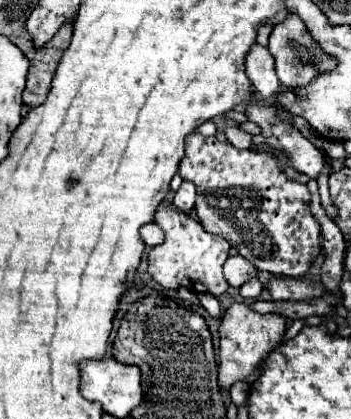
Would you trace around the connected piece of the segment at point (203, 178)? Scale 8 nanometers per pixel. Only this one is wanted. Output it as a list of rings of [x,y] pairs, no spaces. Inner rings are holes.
[[[197,130],[186,137],[186,151],[179,175],[191,181],[197,189],[197,217],[201,225],[213,233],[221,235],[259,271],[267,271],[275,277],[303,277],[315,257],[321,251],[321,225],[311,213],[311,193],[305,183],[287,177],[285,169],[279,161],[275,161],[269,153],[257,151],[239,151],[231,143],[221,141],[217,137],[203,137]]]

